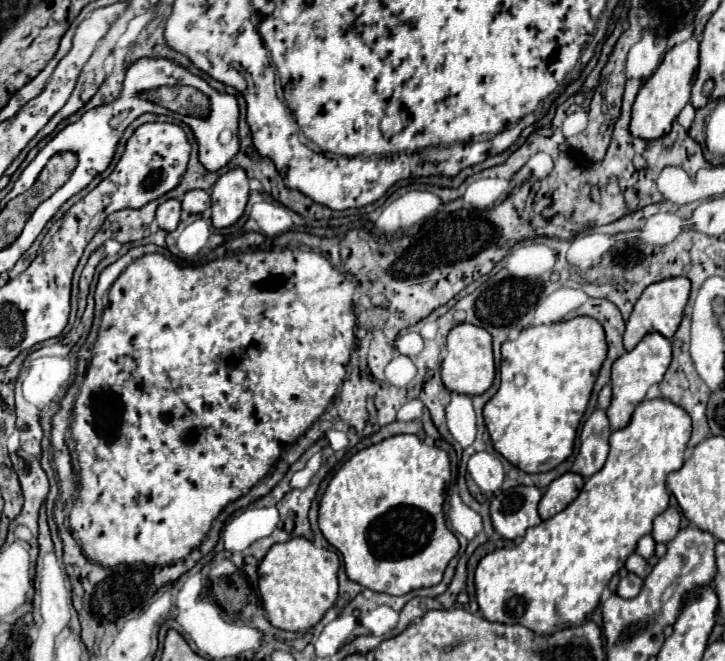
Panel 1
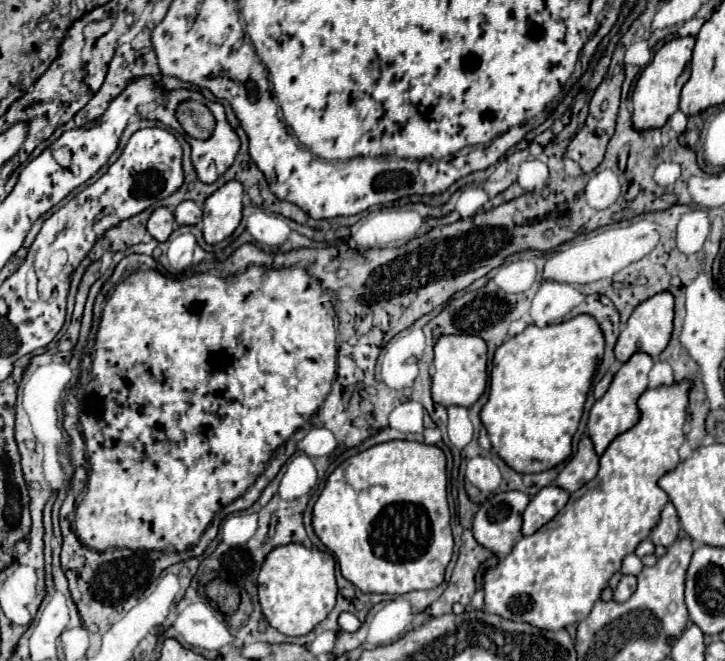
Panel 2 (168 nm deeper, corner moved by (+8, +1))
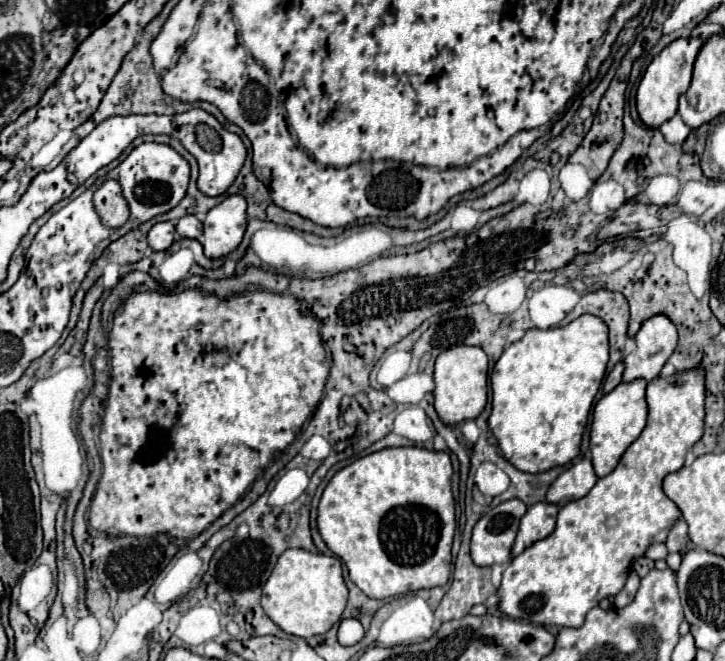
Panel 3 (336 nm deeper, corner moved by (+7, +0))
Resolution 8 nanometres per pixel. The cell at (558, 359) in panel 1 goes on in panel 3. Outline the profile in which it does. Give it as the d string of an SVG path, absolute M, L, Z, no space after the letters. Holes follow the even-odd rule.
M581 314L567 326L547 328L547 330L527 330L519 342L513 342L491 372L492 412L489 428L499 442L503 456L521 472L545 472L555 466L565 466L571 462L581 448L581 438L589 420L593 400L603 382L609 362L609 340L607 324L593 316Z

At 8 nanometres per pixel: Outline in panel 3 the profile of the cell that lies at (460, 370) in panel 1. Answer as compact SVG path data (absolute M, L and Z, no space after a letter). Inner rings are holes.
M457 346L449 348L449 352L443 352L435 362L435 410L443 424L455 426L463 420L475 420L485 404L487 404L487 354L481 348L469 348L469 346Z

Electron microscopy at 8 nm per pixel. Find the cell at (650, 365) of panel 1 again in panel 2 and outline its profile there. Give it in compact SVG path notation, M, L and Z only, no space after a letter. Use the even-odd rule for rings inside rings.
M644 351L634 353L634 355L632 355L626 363L622 363L620 369L614 373L614 379L612 379L612 383L610 383L606 395L604 395L602 399L598 399L598 401L592 405L590 417L588 417L588 435L590 435L590 439L592 439L592 443L594 443L594 449L598 451L598 455L604 453L604 449L608 447L608 443L610 443L616 435L620 435L620 433L624 433L624 431L628 431L630 427L636 425L636 421L638 421L638 417L640 417L640 415L638 415L636 401L638 401L638 397L646 391L648 373L650 373L652 365L654 365L654 359L652 359L648 353L644 353Z

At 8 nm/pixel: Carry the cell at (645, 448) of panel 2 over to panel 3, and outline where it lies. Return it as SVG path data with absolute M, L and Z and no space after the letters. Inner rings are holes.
M693 368L693 370L677 372L677 374L667 376L667 378L659 376L657 380L651 380L651 382L647 384L647 404L649 404L647 426L645 426L645 430L641 432L641 436L627 448L627 452L623 454L619 466L617 466L611 474L607 474L605 478L599 478L597 484L593 486L593 490L591 490L585 498L575 500L575 502L569 502L569 504L565 504L565 506L559 510L557 528L555 528L555 532L553 532L551 536L547 536L545 540L539 540L537 544L533 544L531 548L527 548L521 556L517 556L517 558L511 560L511 564L509 564L507 570L503 572L503 582L501 582L501 588L499 588L499 598L501 598L499 610L501 610L501 612L505 612L505 614L511 616L511 618L525 620L525 622L533 622L533 624L579 628L579 626L583 624L583 620L585 620L585 614L587 614L591 608L595 608L603 598L613 598L613 596L625 586L625 580L627 580L627 576L629 576L629 570L631 570L633 560L641 558L641 556L647 552L647 548L649 548L651 544L655 544L655 542L665 542L665 540L667 540L669 530L681 520L681 510L677 508L675 502L671 502L671 500L665 496L665 492L661 490L661 482L663 482L663 478L665 478L667 474L677 472L677 470L683 466L687 450L693 448L693 444L699 442L701 436L703 436L703 430L705 430L705 420L703 420L703 418L705 418L705 372L703 372L701 368Z

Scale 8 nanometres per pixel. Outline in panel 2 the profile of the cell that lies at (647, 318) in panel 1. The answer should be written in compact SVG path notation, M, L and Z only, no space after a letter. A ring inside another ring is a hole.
M660 291L652 297L648 297L646 301L642 301L630 315L624 331L620 333L620 337L616 341L616 347L614 347L616 359L620 363L624 363L636 351L646 351L652 357L658 357L660 351L664 351L664 347L668 345L668 339L672 335L672 317L674 317L674 297L670 291Z

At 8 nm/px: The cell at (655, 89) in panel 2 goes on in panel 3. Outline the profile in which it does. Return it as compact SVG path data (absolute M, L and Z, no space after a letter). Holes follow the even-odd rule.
M679 38L671 42L667 48L663 48L663 52L657 54L653 62L647 66L637 88L637 112L647 126L659 128L665 120L677 114L677 100L691 84L693 64L703 44L705 44L703 38Z

